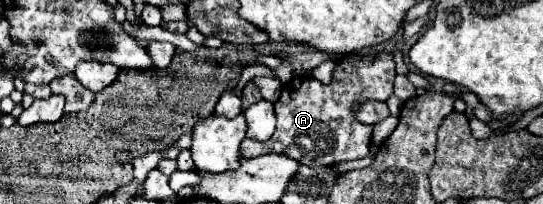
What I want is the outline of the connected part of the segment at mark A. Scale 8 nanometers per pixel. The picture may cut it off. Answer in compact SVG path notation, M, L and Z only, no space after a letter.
M374 50L374 60L366 60L364 54L354 54L336 64L332 82L322 84L314 78L300 76L282 86L282 96L276 102L276 132L270 140L258 142L244 138L240 144L242 158L256 158L262 154L284 154L294 144L294 160L306 166L332 166L340 160L366 158L370 154L372 126L358 122L354 106L366 100L386 102L392 96L394 86L394 58L390 52Z

